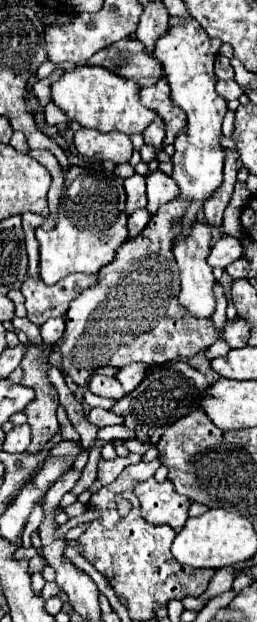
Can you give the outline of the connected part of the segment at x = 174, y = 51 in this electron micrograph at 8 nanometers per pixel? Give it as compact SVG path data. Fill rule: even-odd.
M181 19L181 27L173 27L155 45L155 57L161 61L165 77L171 85L171 101L187 115L187 127L175 139L173 155L173 181L179 187L179 197L189 201L189 207L181 219L173 221L175 239L189 233L197 221L199 209L203 209L209 195L213 195L223 181L223 159L225 149L221 147L221 123L227 113L227 103L217 95L215 83L217 75L213 71L215 57L219 53L221 41L211 39L205 29L195 19Z

